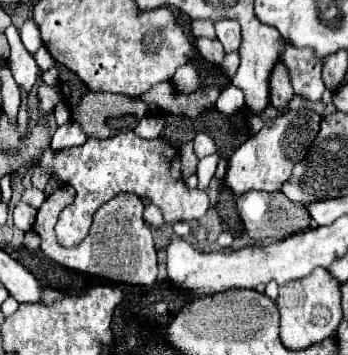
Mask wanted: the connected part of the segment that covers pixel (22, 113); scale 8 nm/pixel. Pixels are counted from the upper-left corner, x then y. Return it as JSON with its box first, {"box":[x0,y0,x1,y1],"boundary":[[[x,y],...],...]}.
{"box":[18,88,28,137],"boundary":[[[20,88],[20,93],[22,96],[22,102],[18,112],[18,132],[21,137],[23,137],[27,130],[28,123],[28,113],[27,113],[27,94],[25,90]]]}

